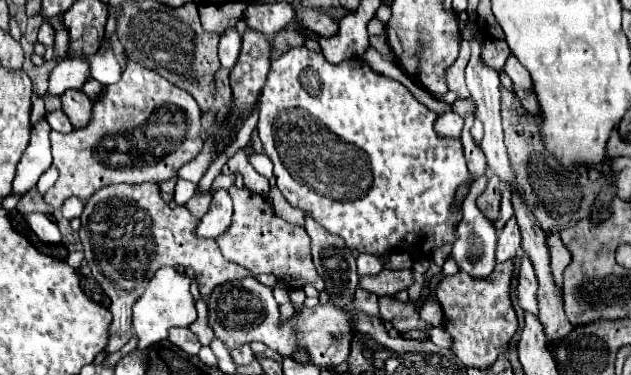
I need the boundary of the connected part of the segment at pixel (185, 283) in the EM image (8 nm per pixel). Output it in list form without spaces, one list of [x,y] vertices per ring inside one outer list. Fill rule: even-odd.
[[[160,268],[152,276],[146,292],[134,304],[132,326],[140,338],[138,348],[148,348],[148,346],[168,338],[170,328],[190,326],[196,320],[196,308],[194,308],[194,296],[190,292],[190,284],[192,284],[192,280],[174,268]]]

